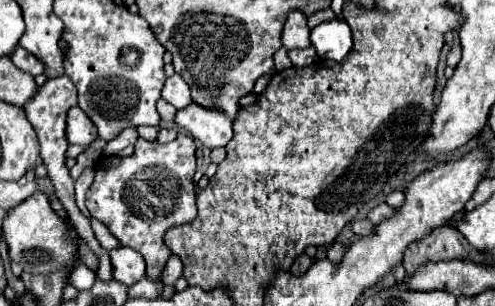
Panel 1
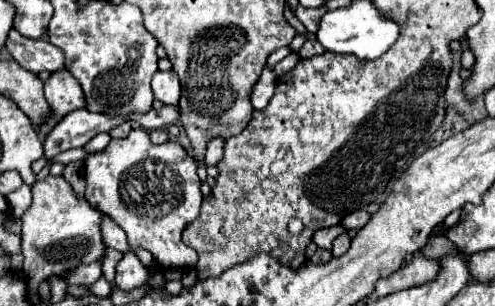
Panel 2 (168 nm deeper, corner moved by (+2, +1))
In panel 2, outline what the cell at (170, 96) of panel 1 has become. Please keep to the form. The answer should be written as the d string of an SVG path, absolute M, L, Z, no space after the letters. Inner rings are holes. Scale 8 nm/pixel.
M173 70L169 72L157 72L153 76L153 94L157 100L161 100L163 104L171 104L177 106L179 104L179 96L181 96L181 86L179 86L179 78Z

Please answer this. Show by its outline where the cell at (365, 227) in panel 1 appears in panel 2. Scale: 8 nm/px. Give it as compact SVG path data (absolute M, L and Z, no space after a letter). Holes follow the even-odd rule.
M337 224L337 226L329 226L329 228L321 228L321 230L315 232L313 242L315 242L319 248L331 250L331 242L333 242L341 232L347 232L341 224Z

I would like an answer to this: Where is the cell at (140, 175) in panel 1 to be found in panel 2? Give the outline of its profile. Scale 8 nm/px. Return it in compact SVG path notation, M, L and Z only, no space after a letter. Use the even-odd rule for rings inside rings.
M133 128L127 138L113 138L103 152L91 154L85 162L85 200L93 204L99 212L109 216L115 224L123 228L127 234L131 248L145 248L153 254L153 260L159 268L193 268L197 262L197 254L181 242L181 232L187 224L191 224L199 216L201 208L201 190L199 190L199 176L195 160L181 148L179 142L165 142L153 144L149 134L143 128Z

